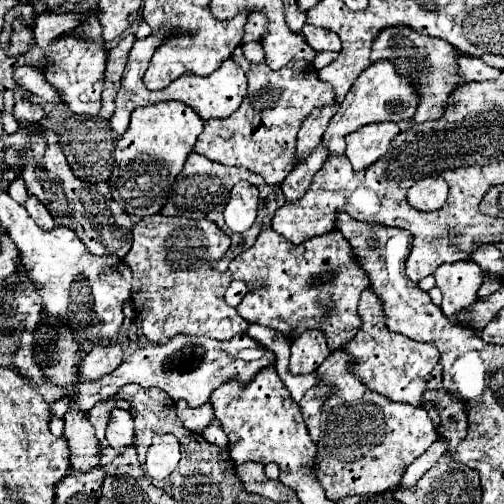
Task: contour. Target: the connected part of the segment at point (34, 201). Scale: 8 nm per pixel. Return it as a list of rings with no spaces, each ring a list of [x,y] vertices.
[[[28,194],[26,202],[24,202],[22,206],[28,210],[30,218],[32,218],[32,220],[42,228],[42,230],[52,230],[52,228],[54,228],[54,220],[52,220],[50,212],[44,208],[44,204],[42,204],[36,196]]]

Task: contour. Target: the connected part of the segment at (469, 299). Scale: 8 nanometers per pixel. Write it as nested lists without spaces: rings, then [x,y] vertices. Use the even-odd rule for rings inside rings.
[[[458,262],[458,264],[442,264],[436,272],[436,286],[442,290],[442,312],[456,322],[456,312],[468,308],[478,298],[476,292],[482,284],[484,272],[476,262]]]

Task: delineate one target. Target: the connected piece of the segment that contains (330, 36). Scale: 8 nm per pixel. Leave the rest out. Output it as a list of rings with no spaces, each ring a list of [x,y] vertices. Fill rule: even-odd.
[[[306,24],[306,26],[304,26],[304,38],[306,38],[306,42],[308,42],[316,52],[322,52],[322,50],[340,52],[340,48],[342,48],[340,38],[338,38],[334,32],[322,30],[322,28],[318,28],[318,26]]]

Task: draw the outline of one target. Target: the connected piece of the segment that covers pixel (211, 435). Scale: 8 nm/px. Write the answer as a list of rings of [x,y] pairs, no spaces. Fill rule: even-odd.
[[[212,420],[212,422],[202,430],[202,436],[204,436],[210,444],[216,444],[216,446],[226,446],[226,444],[228,444],[228,436],[224,434],[222,424],[218,424],[218,420]]]

